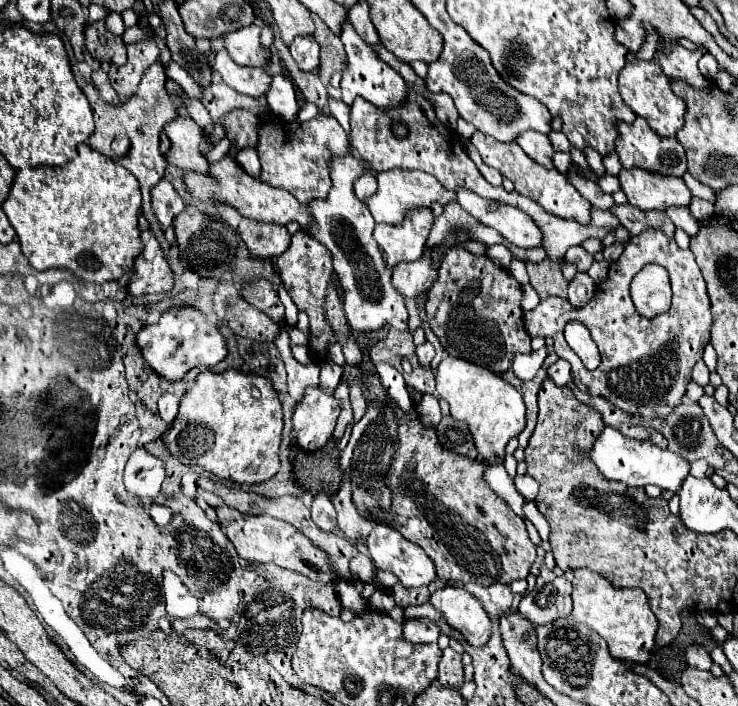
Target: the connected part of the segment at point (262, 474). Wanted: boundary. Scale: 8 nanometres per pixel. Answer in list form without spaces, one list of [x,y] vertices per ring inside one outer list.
[[[226,369],[222,373],[202,371],[196,377],[192,389],[188,389],[180,401],[180,411],[168,431],[162,435],[164,445],[168,451],[184,465],[196,465],[204,471],[220,477],[230,479],[236,483],[260,483],[276,475],[280,469],[278,447],[282,439],[282,405],[278,399],[276,389],[268,377],[256,373],[244,373],[238,369]]]

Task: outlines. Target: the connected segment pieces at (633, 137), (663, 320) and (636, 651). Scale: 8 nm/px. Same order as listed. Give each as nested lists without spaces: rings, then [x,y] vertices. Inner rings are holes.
[[[636,117],[636,121],[632,125],[618,123],[618,131],[620,131],[620,137],[616,141],[616,153],[618,153],[624,169],[640,167],[640,169],[646,169],[652,173],[674,175],[674,177],[682,177],[686,173],[686,155],[684,155],[682,145],[678,141],[656,135],[644,119]]]
[[[648,229],[634,235],[624,245],[620,259],[610,265],[606,281],[597,285],[594,297],[582,309],[572,307],[568,299],[544,299],[536,309],[524,315],[524,325],[530,337],[540,335],[554,339],[554,351],[572,365],[572,381],[580,391],[604,397],[630,415],[650,419],[666,417],[676,405],[680,405],[690,381],[690,371],[694,363],[702,359],[702,351],[710,341],[712,313],[706,283],[692,251],[680,249],[676,241],[668,239],[662,231]],[[646,263],[662,265],[672,283],[672,307],[654,319],[646,319],[635,311],[630,296],[632,277]],[[574,319],[580,319],[588,327],[600,349],[602,363],[594,371],[588,371],[582,365],[580,357],[564,339],[564,325]]]
[[[574,569],[572,601],[574,601],[572,617],[598,631],[598,635],[602,635],[608,641],[610,655],[614,655],[620,661],[632,661],[640,665],[646,665],[650,661],[658,619],[650,611],[644,591],[616,589],[602,575],[590,569]]]

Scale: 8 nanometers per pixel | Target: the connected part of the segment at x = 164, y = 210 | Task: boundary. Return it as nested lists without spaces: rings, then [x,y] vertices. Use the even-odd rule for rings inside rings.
[[[162,179],[154,189],[152,189],[152,207],[156,211],[156,217],[162,225],[162,229],[170,227],[174,217],[184,209],[184,199],[178,195],[178,191]]]

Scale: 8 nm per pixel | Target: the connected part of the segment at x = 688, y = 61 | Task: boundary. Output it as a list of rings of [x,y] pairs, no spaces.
[[[660,43],[654,57],[670,79],[678,77],[678,79],[686,79],[690,85],[698,89],[710,89],[710,83],[698,71],[698,61],[706,53],[708,49],[704,45],[698,45],[694,51],[690,51],[678,43]]]

